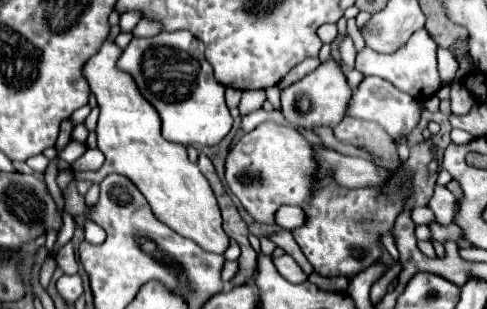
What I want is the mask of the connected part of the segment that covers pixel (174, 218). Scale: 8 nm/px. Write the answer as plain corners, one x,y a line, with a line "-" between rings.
106,40
100,50
84,64
84,78
100,108
96,138
98,150
106,160
100,170
75,172
75,179
100,184
112,172
130,178
146,196
156,218
166,222
178,234
196,240
202,250
224,254
230,238
222,230
220,210
208,180
202,176
198,166
188,160
184,146
162,138
158,112
140,94
134,78
116,66
120,54
122,48

